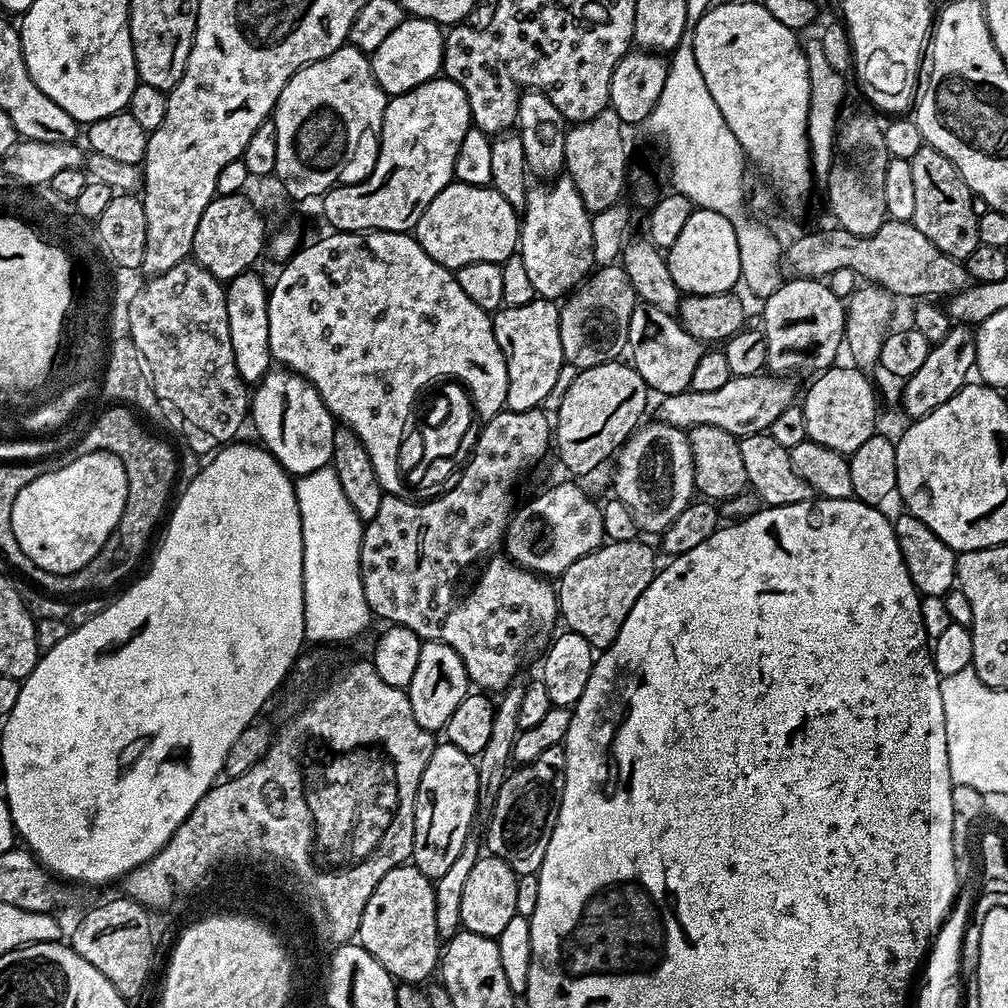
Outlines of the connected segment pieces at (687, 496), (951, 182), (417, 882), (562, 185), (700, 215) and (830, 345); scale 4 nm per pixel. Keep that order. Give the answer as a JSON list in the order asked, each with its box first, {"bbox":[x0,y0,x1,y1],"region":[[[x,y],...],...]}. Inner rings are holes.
[{"bbox":[614,423,696,534],"region":[[[651,423],[637,428],[615,457],[614,496],[634,514],[634,522],[641,533],[663,534],[670,522],[692,503],[696,483],[687,435],[669,424]]]},{"bbox":[911,147,980,261],"region":[[[922,147],[911,162],[911,177],[914,178],[914,214],[911,224],[922,230],[922,234],[926,234],[926,238],[930,238],[930,242],[942,250],[942,254],[950,254],[955,260],[964,261],[980,244],[976,221],[978,208],[975,208],[977,205],[972,191],[966,186],[962,174],[958,174],[954,162],[950,162],[950,158],[938,150]]]},{"bbox":[355,864,442,985],"region":[[[399,864],[394,870],[390,870],[390,874],[386,874],[386,878],[382,878],[382,882],[378,882],[378,886],[374,886],[374,894],[370,894],[366,910],[362,910],[362,922],[355,939],[361,948],[365,948],[391,974],[393,980],[401,984],[423,985],[433,979],[442,955],[438,922],[434,922],[435,905],[436,890],[433,881],[418,871],[415,864]]]},{"bbox":[518,178,593,302],"region":[[[562,178],[553,188],[547,188],[544,182],[536,183],[528,188],[524,198],[518,255],[526,266],[535,295],[556,302],[579,288],[593,271],[592,216],[570,179]]]},{"bbox":[666,208,741,296],"region":[[[696,208],[692,211],[674,246],[667,249],[666,259],[670,266],[670,278],[674,278],[681,293],[689,296],[731,293],[735,289],[732,287],[741,283],[734,228],[726,218],[713,210]]]},{"bbox":[762,278,845,378],"region":[[[788,278],[781,283],[780,288],[763,301],[764,324],[762,331],[765,336],[767,360],[766,368],[769,373],[785,378],[797,378],[804,376],[807,372],[819,374],[825,368],[833,367],[837,363],[836,355],[842,352],[845,343],[845,301],[834,289],[831,283],[819,280],[801,280],[799,278]]]}]

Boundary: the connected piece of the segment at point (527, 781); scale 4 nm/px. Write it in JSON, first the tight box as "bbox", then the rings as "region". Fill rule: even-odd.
{"bbox":[486,747,566,876],"region":[[[563,747],[551,748],[534,762],[509,771],[494,802],[494,814],[486,826],[486,848],[491,855],[502,858],[517,876],[535,876],[546,858],[550,834],[556,825],[566,782],[566,754]]]}

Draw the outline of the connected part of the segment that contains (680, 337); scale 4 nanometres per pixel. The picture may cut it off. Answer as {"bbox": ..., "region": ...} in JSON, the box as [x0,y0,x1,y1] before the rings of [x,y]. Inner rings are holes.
{"bbox":[626,302,702,397],"region":[[[640,302],[630,316],[626,352],[628,356],[632,355],[630,363],[638,374],[642,374],[649,390],[666,397],[691,389],[691,378],[697,369],[702,344],[681,326],[673,313]]]}

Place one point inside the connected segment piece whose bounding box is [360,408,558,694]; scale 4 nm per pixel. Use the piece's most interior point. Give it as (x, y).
(428, 567)

